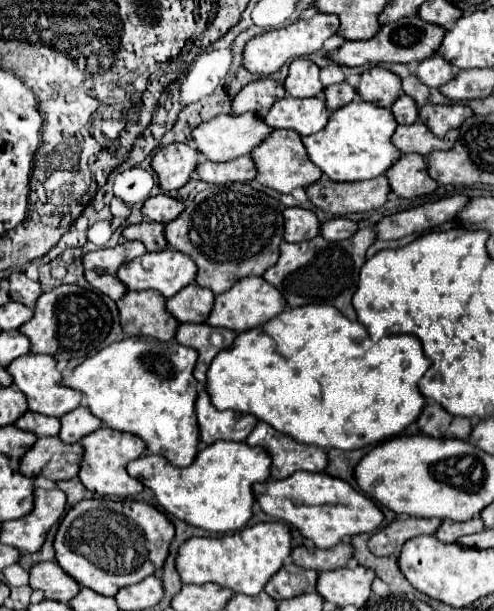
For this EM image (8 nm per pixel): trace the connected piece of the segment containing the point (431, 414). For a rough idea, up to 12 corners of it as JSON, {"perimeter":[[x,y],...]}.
{"perimeter":[[427,401],[419,429],[429,437],[467,439],[469,419]]}

